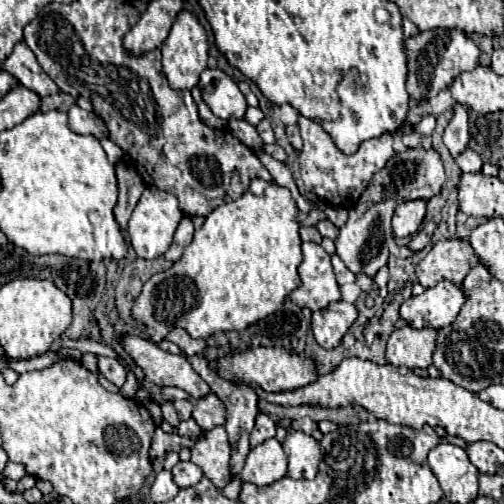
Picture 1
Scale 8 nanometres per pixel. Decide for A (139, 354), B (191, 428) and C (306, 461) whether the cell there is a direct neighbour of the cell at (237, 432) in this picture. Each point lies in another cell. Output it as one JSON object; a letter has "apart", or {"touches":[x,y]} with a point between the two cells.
{"A":{"touches":[198,374]},"B":"apart","C":"apart"}

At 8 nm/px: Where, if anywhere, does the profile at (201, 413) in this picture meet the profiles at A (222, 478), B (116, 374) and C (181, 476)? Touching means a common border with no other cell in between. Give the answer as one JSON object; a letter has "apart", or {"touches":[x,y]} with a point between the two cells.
{"A":{"touches":[213,428]},"B":"apart","C":"apart"}

